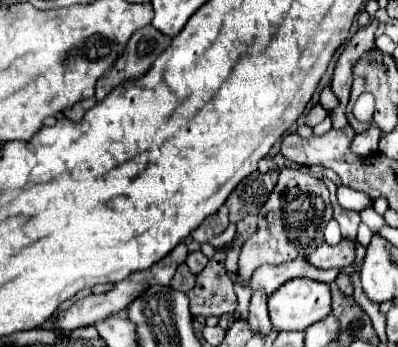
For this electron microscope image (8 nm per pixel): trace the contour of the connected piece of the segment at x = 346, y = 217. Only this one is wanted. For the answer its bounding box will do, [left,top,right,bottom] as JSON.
[326,179,360,243]

